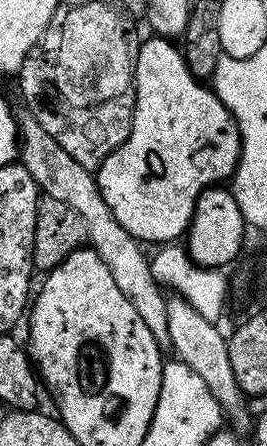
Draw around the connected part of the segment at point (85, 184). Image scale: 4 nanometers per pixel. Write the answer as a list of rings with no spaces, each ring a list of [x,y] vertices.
[[[28,111],[21,113],[17,117],[20,164],[31,173],[38,190],[44,196],[67,203],[67,207],[71,207],[82,217],[83,223],[87,226],[88,244],[99,255],[99,259],[107,263],[107,271],[111,271],[115,287],[119,287],[119,291],[123,291],[123,295],[131,299],[131,307],[139,311],[139,319],[147,323],[157,344],[162,347],[168,346],[166,294],[162,286],[152,277],[150,258],[141,250],[144,249],[142,242],[131,236],[123,227],[123,223],[119,223],[119,219],[111,215],[111,207],[107,207],[99,191],[96,176],[79,163],[75,163],[75,159],[71,159],[71,155],[67,155],[67,151],[63,151],[63,147],[59,147],[59,143],[55,143],[55,139],[51,139],[51,135],[47,135],[47,131],[40,127],[39,121],[32,113]]]

